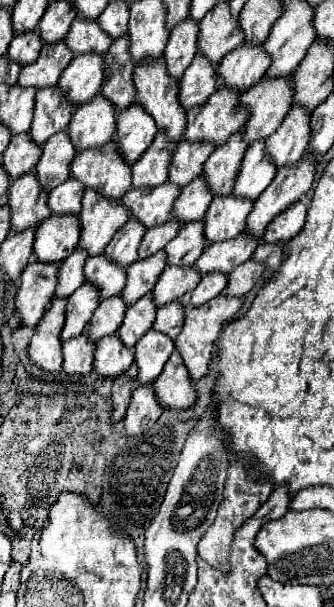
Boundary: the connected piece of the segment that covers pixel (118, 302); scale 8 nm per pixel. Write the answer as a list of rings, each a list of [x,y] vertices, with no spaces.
[[[123,296],[105,298],[89,322],[89,330],[87,330],[89,338],[97,342],[103,336],[115,334],[125,318],[125,310],[127,310],[127,304],[123,302]]]

